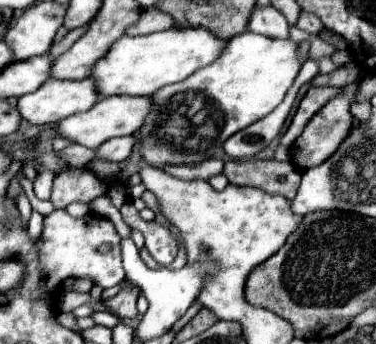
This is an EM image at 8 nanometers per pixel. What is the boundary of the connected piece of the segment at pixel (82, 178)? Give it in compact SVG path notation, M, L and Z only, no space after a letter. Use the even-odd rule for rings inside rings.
M66 169L54 177L52 187L52 203L56 209L64 209L70 203L84 203L84 193L88 193L88 203L96 197L104 195L108 185L98 179L88 169Z

